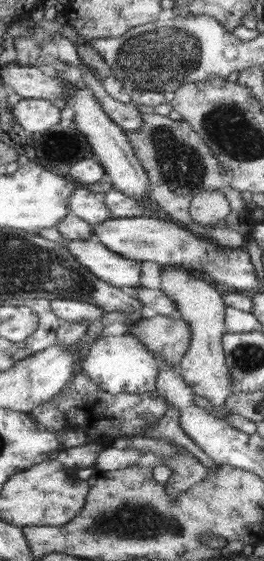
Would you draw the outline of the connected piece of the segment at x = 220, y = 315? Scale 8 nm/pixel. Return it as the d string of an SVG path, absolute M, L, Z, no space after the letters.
M163 267L160 272L161 290L176 302L177 316L190 324L192 343L184 359L178 365L182 378L194 388L196 395L208 399L214 408L224 408L228 397L234 394L239 384L232 379L227 364L224 346L224 309L227 303L214 284L206 283L193 271L177 267Z

